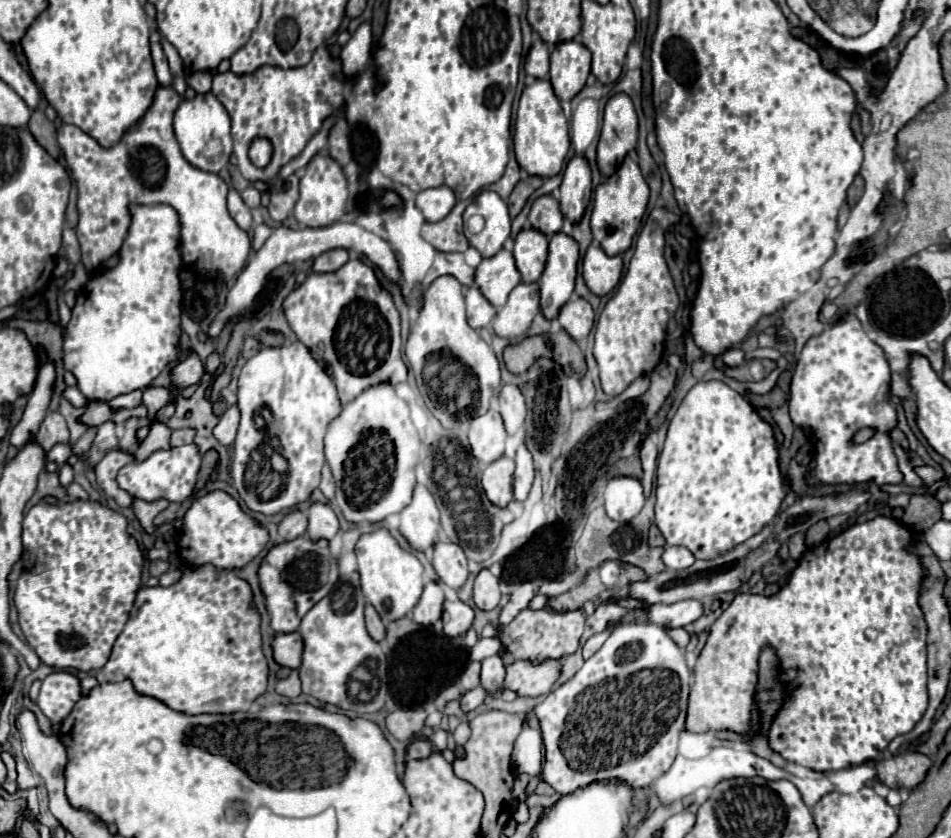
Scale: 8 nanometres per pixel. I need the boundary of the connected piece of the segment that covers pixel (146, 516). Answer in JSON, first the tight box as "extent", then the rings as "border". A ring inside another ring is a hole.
{"extent":[133,499,169,533],"border":[[[135,499],[135,501],[133,501],[133,511],[135,511],[137,519],[141,521],[145,533],[153,533],[153,531],[155,531],[153,517],[155,517],[157,513],[161,513],[167,505],[169,505],[169,503],[167,503],[165,499],[163,499],[163,501],[151,501],[151,503],[141,501],[141,499]]]}

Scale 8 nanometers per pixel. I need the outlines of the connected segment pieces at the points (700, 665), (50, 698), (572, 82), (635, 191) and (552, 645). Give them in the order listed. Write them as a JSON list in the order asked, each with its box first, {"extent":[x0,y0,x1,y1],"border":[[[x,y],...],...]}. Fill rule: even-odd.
[{"extent":[687,515,927,773],"border":[[[877,515],[875,519],[857,523],[819,545],[807,547],[807,551],[801,555],[797,567],[791,571],[789,581],[775,595],[765,597],[765,595],[739,593],[731,601],[731,605],[721,613],[721,617],[711,625],[707,643],[697,659],[695,673],[693,673],[691,697],[689,697],[689,711],[687,711],[687,731],[699,733],[699,731],[709,731],[709,729],[711,731],[729,729],[738,734],[746,734],[751,724],[754,692],[758,683],[759,653],[763,647],[771,647],[779,655],[779,663],[781,663],[779,665],[779,681],[787,689],[787,699],[783,701],[781,709],[773,717],[767,737],[769,737],[769,747],[775,753],[779,753],[785,761],[803,765],[807,769],[819,771],[819,773],[839,771],[839,769],[847,769],[847,767],[855,767],[855,765],[873,761],[881,751],[887,749],[891,739],[895,739],[897,735],[909,733],[919,723],[919,719],[923,717],[923,713],[927,709],[927,647],[925,647],[927,645],[927,623],[925,623],[923,611],[919,607],[921,583],[927,577],[927,569],[921,565],[921,557],[911,555],[911,551],[909,551],[911,545],[915,545],[915,539],[911,537],[909,527],[905,527],[903,523],[899,523],[891,517]],[[791,681],[799,681],[793,687],[793,693],[791,693]]]},{"extent":[37,671,79,723],"border":[[[55,671],[43,681],[37,705],[53,723],[61,723],[73,711],[79,699],[79,679],[71,673]]]},{"extent":[551,41,591,101],"border":[[[563,41],[551,53],[551,85],[559,99],[571,101],[591,73],[591,53],[583,43]]]},{"extent":[591,157,649,255],"border":[[[625,157],[621,167],[601,185],[597,185],[591,213],[591,233],[593,239],[603,247],[603,251],[607,251],[607,255],[621,255],[631,247],[631,241],[645,215],[647,201],[649,201],[649,185],[641,175],[639,165],[631,157]]]},{"extent":[499,609,587,663],"border":[[[523,609],[509,625],[505,625],[499,631],[499,639],[503,647],[515,657],[515,659],[531,659],[533,663],[543,663],[543,659],[561,659],[563,655],[569,655],[577,651],[579,647],[579,637],[585,627],[587,613],[583,609],[573,609],[573,611],[531,611]]]}]

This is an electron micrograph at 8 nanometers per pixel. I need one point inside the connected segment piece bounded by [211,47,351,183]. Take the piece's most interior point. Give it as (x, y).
(288, 107)

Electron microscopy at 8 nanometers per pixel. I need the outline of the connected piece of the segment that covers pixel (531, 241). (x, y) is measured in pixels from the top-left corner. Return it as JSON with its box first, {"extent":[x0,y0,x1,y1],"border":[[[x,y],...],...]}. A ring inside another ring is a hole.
{"extent":[513,227,547,283],"border":[[[533,227],[521,229],[519,235],[515,237],[513,257],[521,273],[521,279],[525,283],[537,281],[547,261],[547,235],[543,235]]]}

